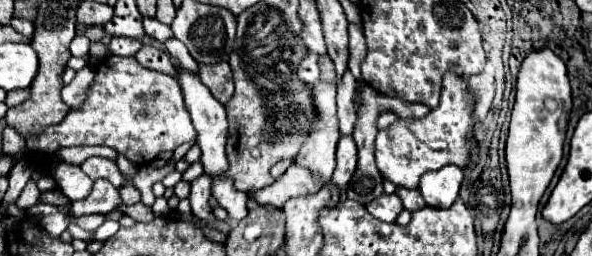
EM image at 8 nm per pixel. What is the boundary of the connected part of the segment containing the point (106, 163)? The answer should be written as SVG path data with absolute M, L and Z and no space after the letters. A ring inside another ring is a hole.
M92 156L88 158L82 166L80 166L92 180L104 178L108 182L112 182L116 188L124 186L124 174L118 170L116 162L110 158L100 158L100 156Z

